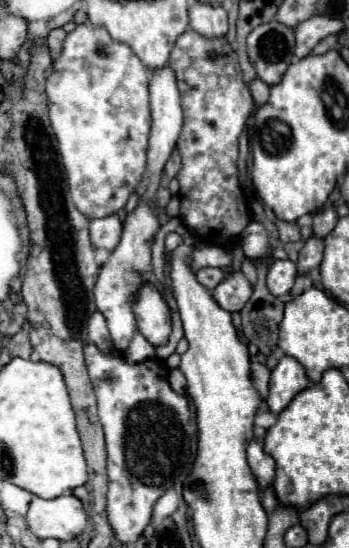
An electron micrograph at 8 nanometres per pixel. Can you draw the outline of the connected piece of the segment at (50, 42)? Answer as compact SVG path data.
M53 29L53 31L49 33L49 37L47 37L47 47L49 47L49 51L51 51L51 57L53 57L53 59L57 59L57 57L59 57L61 43L63 43L65 35L67 35L67 33L65 33L63 29Z

